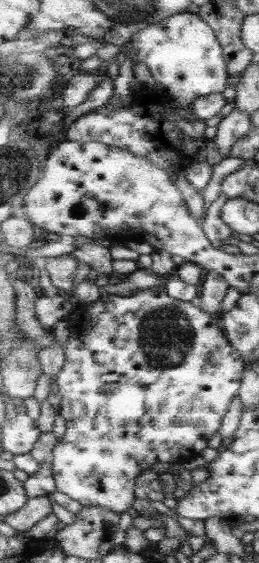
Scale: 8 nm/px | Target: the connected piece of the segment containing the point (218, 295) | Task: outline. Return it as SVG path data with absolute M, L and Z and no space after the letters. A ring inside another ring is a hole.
M216 271L206 272L204 281L200 285L200 295L196 305L208 312L210 316L220 318L223 312L223 301L228 289L228 281Z

